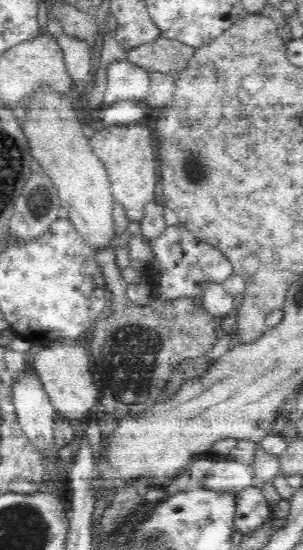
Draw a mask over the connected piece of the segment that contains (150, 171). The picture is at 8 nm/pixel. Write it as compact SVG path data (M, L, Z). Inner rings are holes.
M141 124L113 125L96 131L95 137L89 141L94 154L106 167L114 201L123 206L126 218L130 222L139 222L143 217L144 207L155 201L159 175L153 151L153 135L149 127L143 127Z

